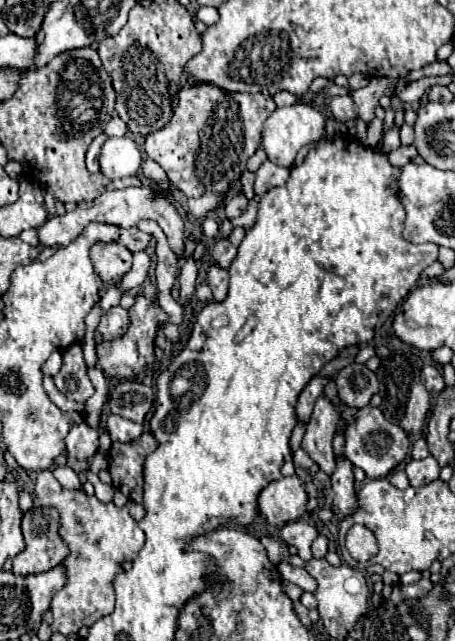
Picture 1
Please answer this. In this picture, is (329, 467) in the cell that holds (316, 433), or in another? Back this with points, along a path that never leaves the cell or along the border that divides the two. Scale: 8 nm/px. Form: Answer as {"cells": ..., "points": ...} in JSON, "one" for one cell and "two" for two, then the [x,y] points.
{"cells":"one","points":[[330,463]]}

